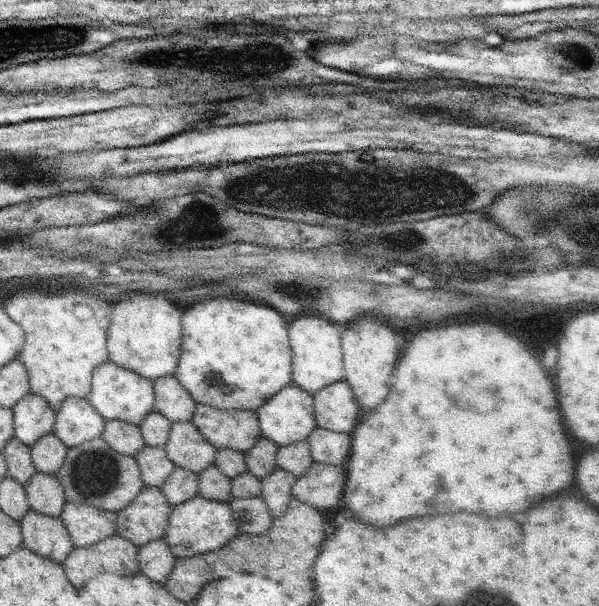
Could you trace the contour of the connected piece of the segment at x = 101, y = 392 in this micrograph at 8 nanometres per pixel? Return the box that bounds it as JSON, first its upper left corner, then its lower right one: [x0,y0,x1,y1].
[87,360,156,425]

